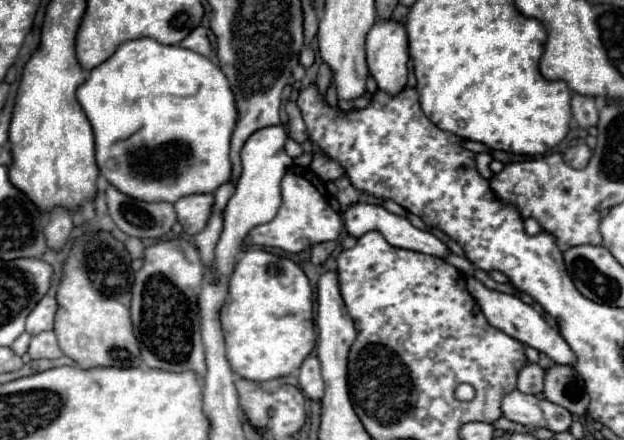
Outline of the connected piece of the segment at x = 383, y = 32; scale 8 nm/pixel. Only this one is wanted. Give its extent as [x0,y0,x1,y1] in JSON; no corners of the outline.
[366,23,408,97]

